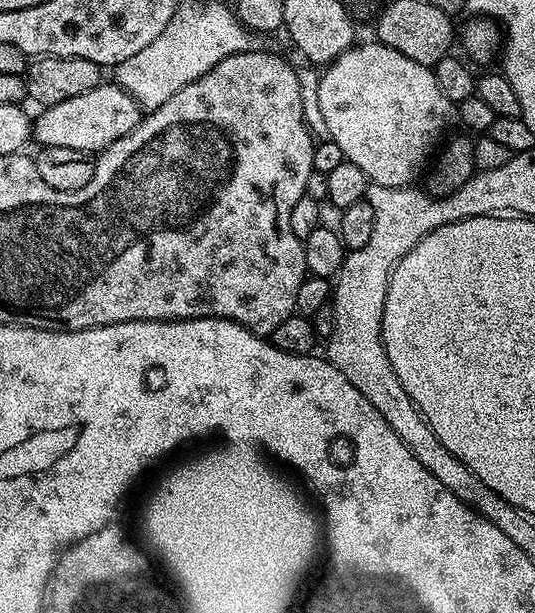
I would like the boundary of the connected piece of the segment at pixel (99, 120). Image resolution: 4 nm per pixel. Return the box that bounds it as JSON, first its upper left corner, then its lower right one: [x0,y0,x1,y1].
[33,82,141,154]

